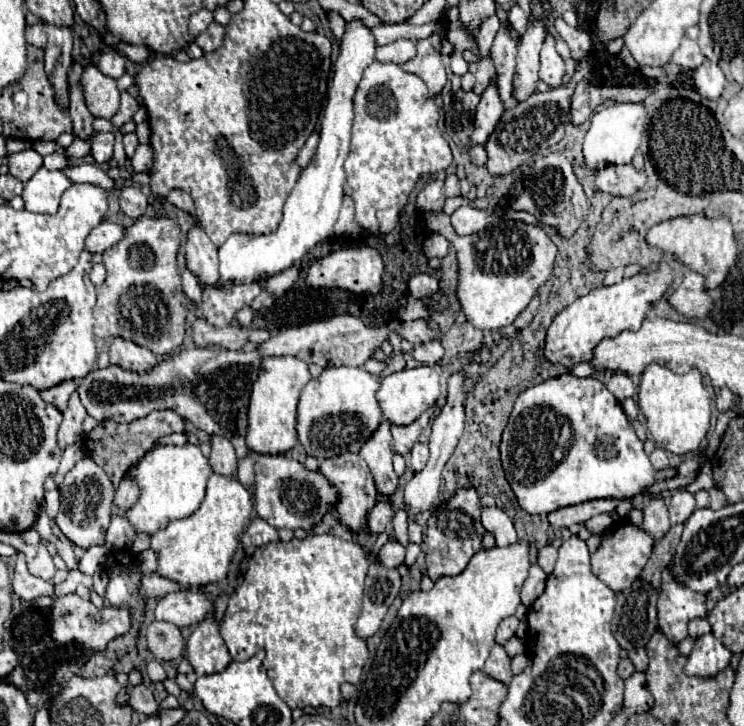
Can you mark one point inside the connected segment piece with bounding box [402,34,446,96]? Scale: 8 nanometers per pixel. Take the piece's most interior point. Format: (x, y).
(427, 63)

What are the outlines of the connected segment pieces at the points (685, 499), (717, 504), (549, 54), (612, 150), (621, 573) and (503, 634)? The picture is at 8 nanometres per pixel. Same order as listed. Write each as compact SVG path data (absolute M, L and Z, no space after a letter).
M678 490L672 494L672 500L670 500L670 506L668 506L668 512L670 512L670 524L676 526L676 524L684 524L684 520L694 512L694 496L686 490Z
M715 486L709 490L709 497L711 497L710 507L712 510L719 510L727 505L726 497Z
M548 36L544 48L540 52L540 80L544 80L550 88L562 86L562 78L566 74L564 60L554 50L554 38Z
M626 102L626 104L612 104L602 110L598 110L592 116L590 130L586 132L584 138L584 160L586 168L596 170L602 168L604 164L626 164L634 158L640 140L648 128L648 114L642 102Z
M620 522L612 532L610 538L592 554L592 572L614 592L622 592L632 586L632 582L640 576L644 570L644 564L648 562L652 554L654 540L640 528L632 526L630 522Z
M508 616L508 618L504 618L504 620L500 622L498 630L496 630L496 642L498 642L498 644L504 644L506 640L510 640L510 638L516 634L518 624L520 624L520 620L518 620L516 616Z

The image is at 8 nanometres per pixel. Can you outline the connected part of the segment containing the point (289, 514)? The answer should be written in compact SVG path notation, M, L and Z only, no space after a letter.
M250 452L256 462L256 496L254 506L262 520L266 520L274 528L304 528L310 530L314 524L322 520L322 516L336 502L336 490L328 484L328 480L320 472L306 470L298 460L288 458L286 454L264 456Z

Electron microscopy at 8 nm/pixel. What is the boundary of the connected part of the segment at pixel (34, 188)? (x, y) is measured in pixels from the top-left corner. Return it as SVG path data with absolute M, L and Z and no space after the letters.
M44 166L28 180L24 186L22 198L28 212L44 212L44 214L56 214L60 206L62 194L72 186L68 176L64 176L62 170L50 172Z

